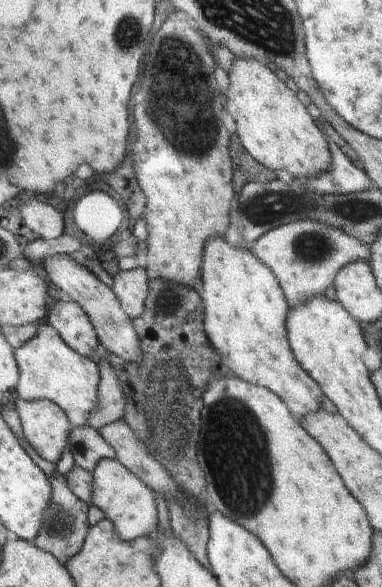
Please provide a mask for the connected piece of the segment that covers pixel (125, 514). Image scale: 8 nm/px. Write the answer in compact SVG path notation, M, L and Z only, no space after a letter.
M103 459L92 472L92 478L91 503L105 513L105 519L115 524L122 539L135 541L154 533L158 526L157 504L153 492L137 475L116 459Z

